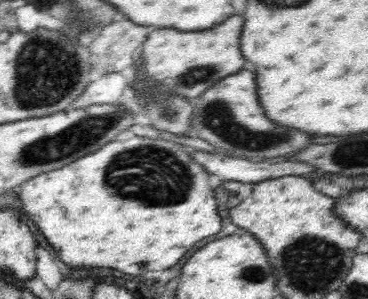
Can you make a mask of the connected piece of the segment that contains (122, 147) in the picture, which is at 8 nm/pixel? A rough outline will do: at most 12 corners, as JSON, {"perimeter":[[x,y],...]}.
{"perimeter":[[126,134],[20,199],[65,263],[131,276],[223,229],[218,181]]}

